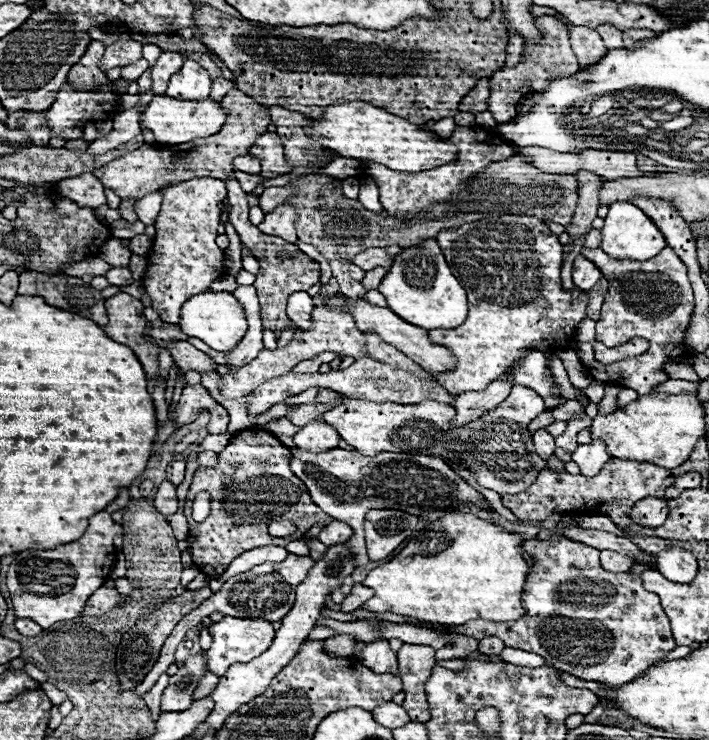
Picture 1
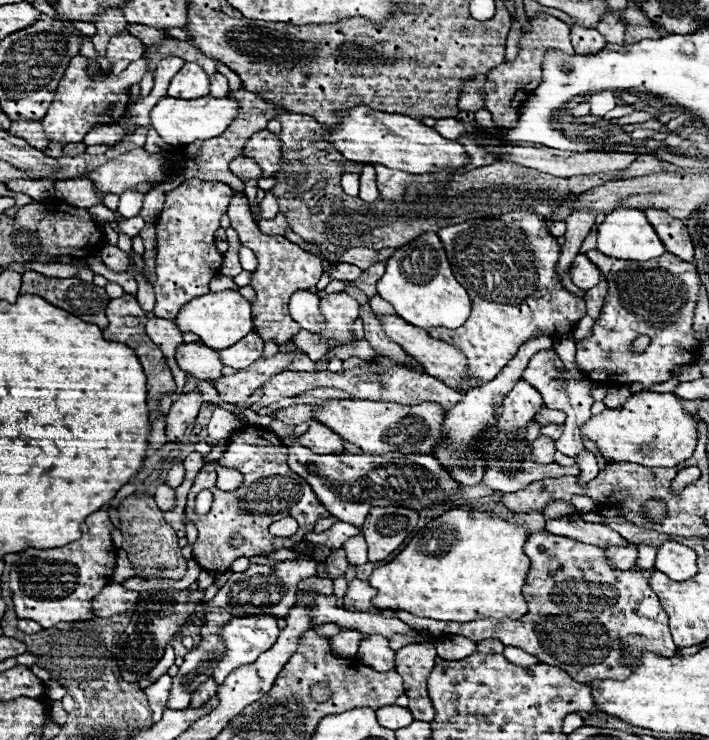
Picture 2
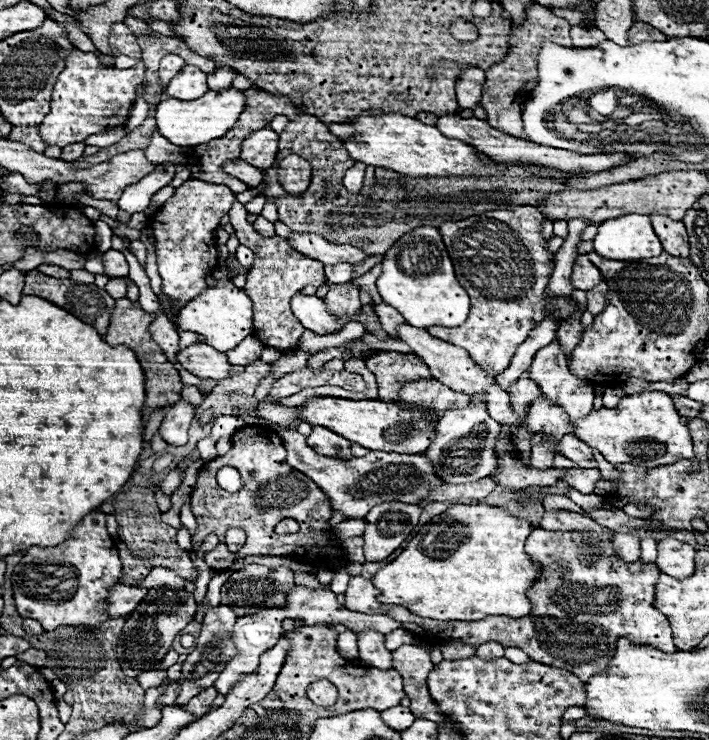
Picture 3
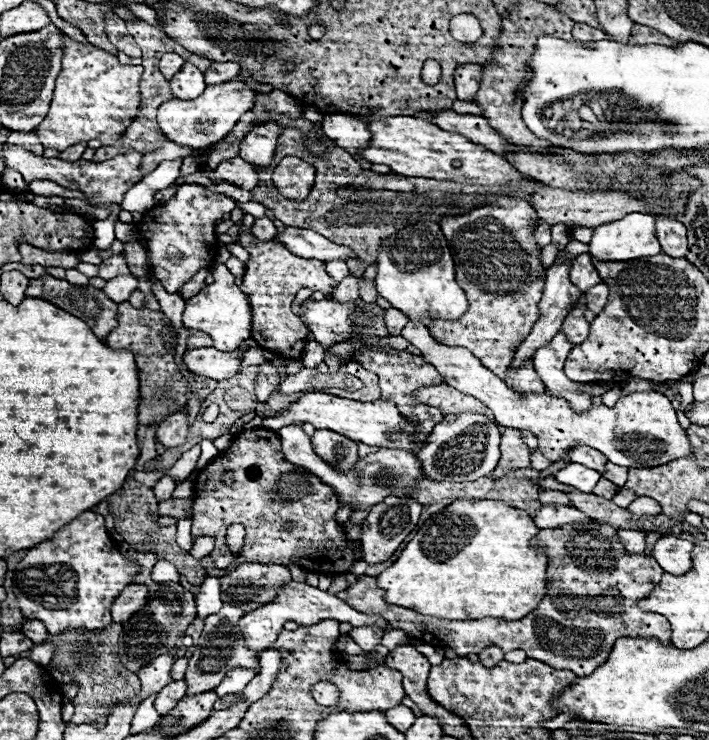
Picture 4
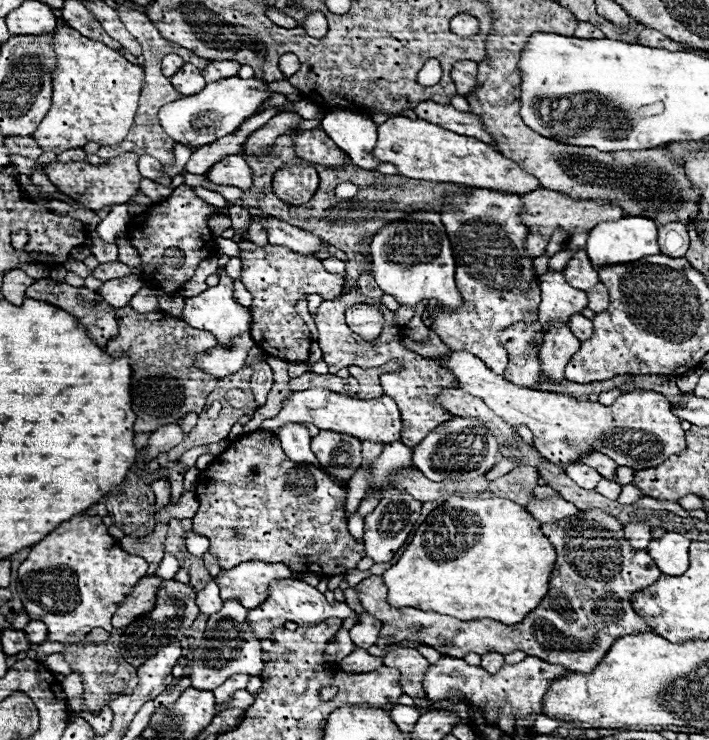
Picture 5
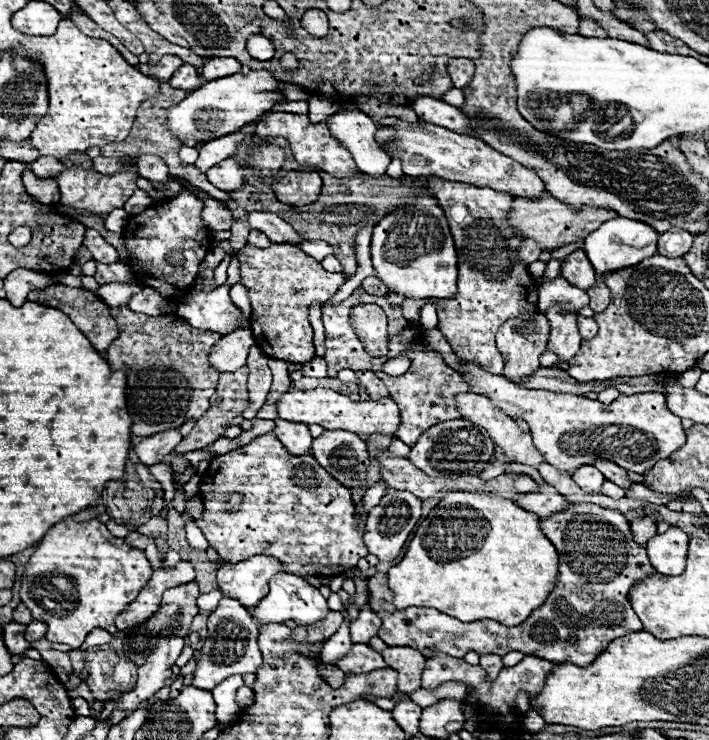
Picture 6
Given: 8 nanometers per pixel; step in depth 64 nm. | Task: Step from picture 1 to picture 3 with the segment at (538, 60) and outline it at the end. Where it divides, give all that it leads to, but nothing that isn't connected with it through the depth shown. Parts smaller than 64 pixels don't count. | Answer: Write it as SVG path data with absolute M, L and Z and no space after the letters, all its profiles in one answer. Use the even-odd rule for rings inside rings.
M530 4L526 6L526 20L522 22L522 26L514 28L510 32L510 46L512 52L504 56L504 60L496 66L492 66L490 70L486 70L486 84L482 88L482 102L480 106L488 112L488 122L490 126L494 126L500 132L506 132L510 136L522 138L522 104L524 100L528 100L532 88L538 84L538 52L540 52L540 44L544 40L550 42L558 42L560 46L572 46L570 40L570 24L558 16L552 14L550 8L540 6L540 4Z

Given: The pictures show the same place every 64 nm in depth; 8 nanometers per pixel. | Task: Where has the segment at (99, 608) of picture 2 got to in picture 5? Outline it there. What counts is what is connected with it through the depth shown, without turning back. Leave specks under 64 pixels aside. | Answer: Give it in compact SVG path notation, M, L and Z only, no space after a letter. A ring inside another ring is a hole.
M156 576L140 580L138 586L132 588L132 594L128 594L126 600L118 604L118 610L114 612L114 618L112 618L112 626L124 628L130 622L134 622L134 618L152 610L154 600L156 600L156 590L160 588L160 584L162 580Z

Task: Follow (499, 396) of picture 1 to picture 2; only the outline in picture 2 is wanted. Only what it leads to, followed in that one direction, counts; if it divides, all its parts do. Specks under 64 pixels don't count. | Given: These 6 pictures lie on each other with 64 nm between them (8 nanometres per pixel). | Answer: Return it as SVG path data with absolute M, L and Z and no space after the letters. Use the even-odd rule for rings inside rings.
M542 334L542 336L538 336L538 338L530 338L524 346L520 346L518 354L516 354L516 356L510 360L510 364L498 374L498 378L490 380L490 382L488 382L486 386L482 386L482 388L468 390L468 392L462 396L462 400L448 410L446 420L444 420L444 424L442 424L442 430L446 432L446 438L436 446L434 456L438 458L438 462L440 462L446 470L450 470L450 474L454 474L454 478L456 478L460 484L464 484L464 486L476 486L476 484L482 480L482 476L484 476L484 468L486 468L486 466L484 466L484 460L478 458L478 456L472 456L472 454L474 454L476 438L478 438L478 436L482 434L482 430L484 430L482 424L494 424L494 422L496 422L494 416L492 416L492 414L494 414L494 396L506 396L506 394L514 388L514 384L520 380L520 376L522 376L528 360L530 360L536 352L550 348L552 344L554 344L552 336L546 336L546 334Z

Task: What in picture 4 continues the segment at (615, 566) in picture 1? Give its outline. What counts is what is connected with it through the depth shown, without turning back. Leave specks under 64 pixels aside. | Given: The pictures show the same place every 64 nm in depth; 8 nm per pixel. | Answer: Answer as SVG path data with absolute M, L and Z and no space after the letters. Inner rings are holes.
M618 530L618 540L628 554L642 554L644 538L646 538L646 532L642 530Z

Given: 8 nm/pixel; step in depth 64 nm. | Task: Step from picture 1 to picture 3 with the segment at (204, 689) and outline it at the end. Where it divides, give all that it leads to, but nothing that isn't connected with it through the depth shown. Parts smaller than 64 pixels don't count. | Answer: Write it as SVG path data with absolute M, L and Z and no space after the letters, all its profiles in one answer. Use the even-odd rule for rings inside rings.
M210 686L210 688L202 690L200 694L196 694L196 696L194 696L186 706L184 706L184 710L192 712L192 714L196 714L196 716L200 718L200 716L204 716L204 714L208 712L208 708L210 708L210 704L212 704L212 700L214 700L216 696L218 696L216 688Z

